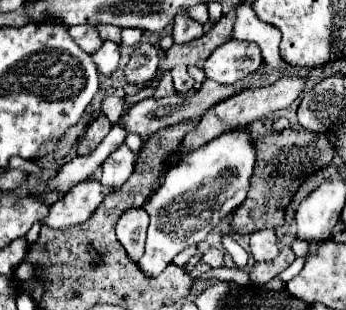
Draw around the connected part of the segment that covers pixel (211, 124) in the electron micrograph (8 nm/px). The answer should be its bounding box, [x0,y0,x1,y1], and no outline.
[180,75,306,155]

